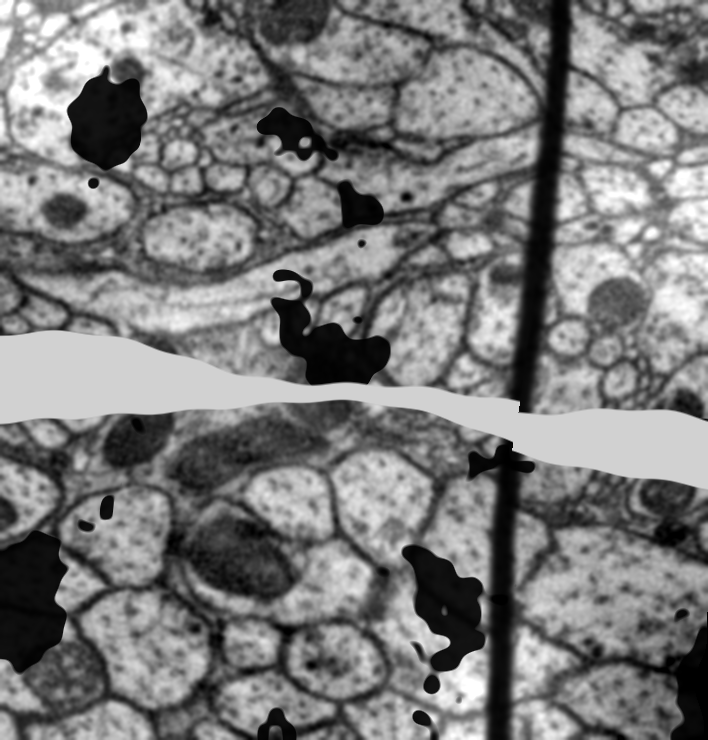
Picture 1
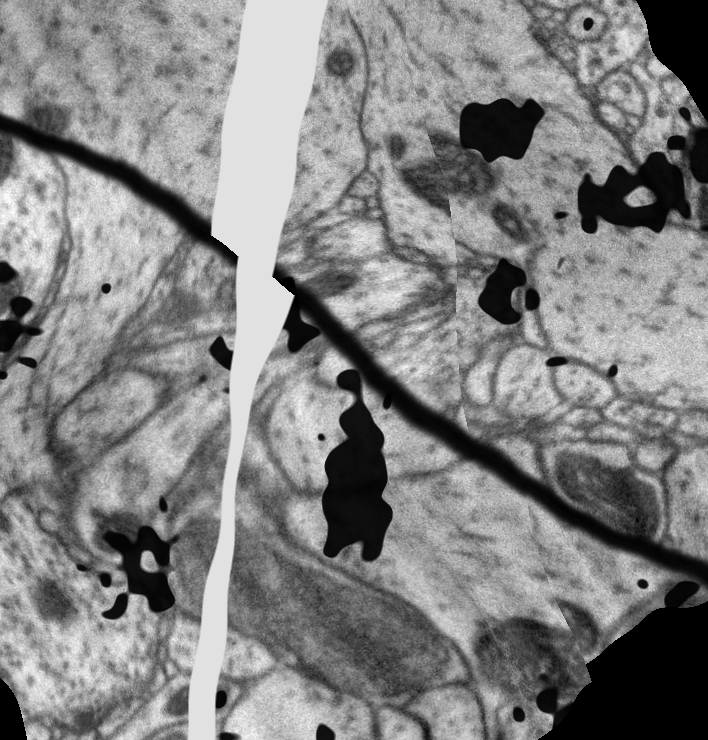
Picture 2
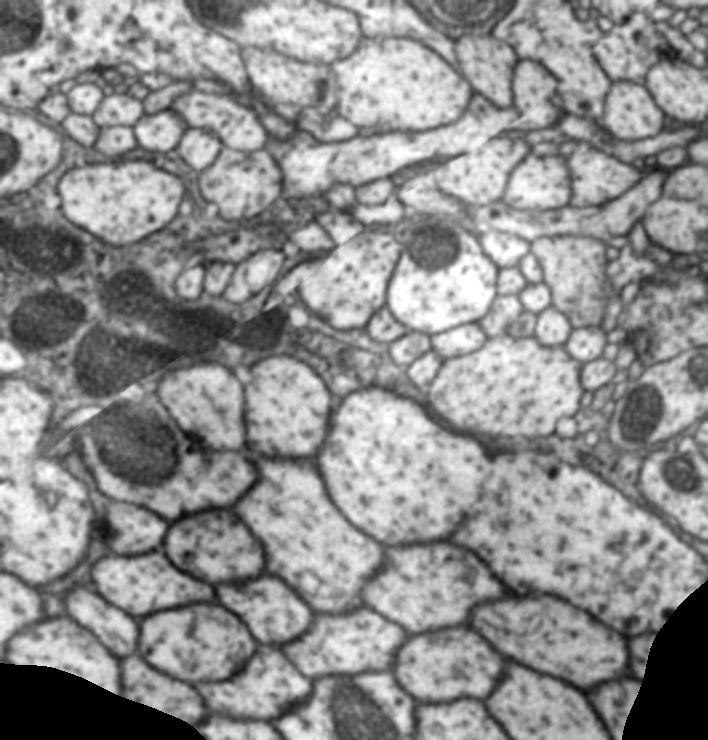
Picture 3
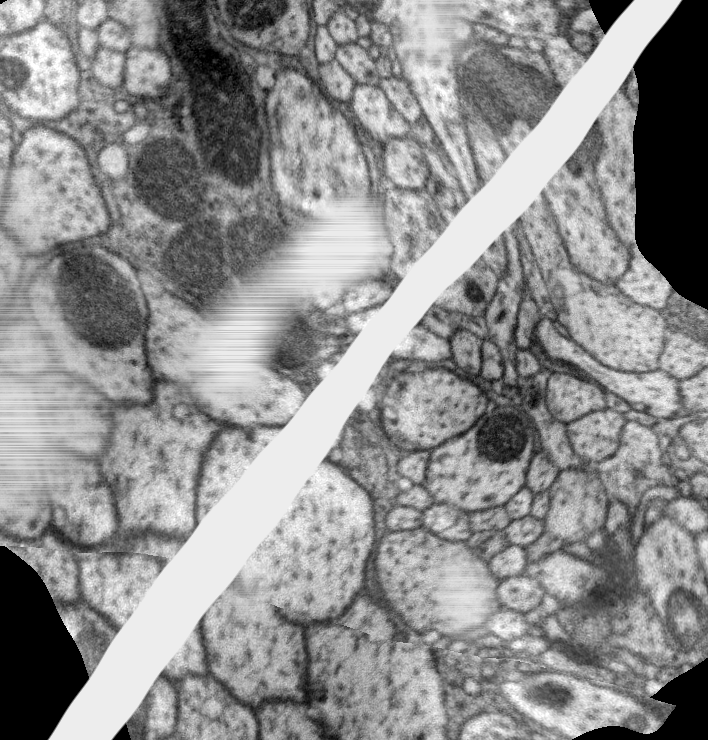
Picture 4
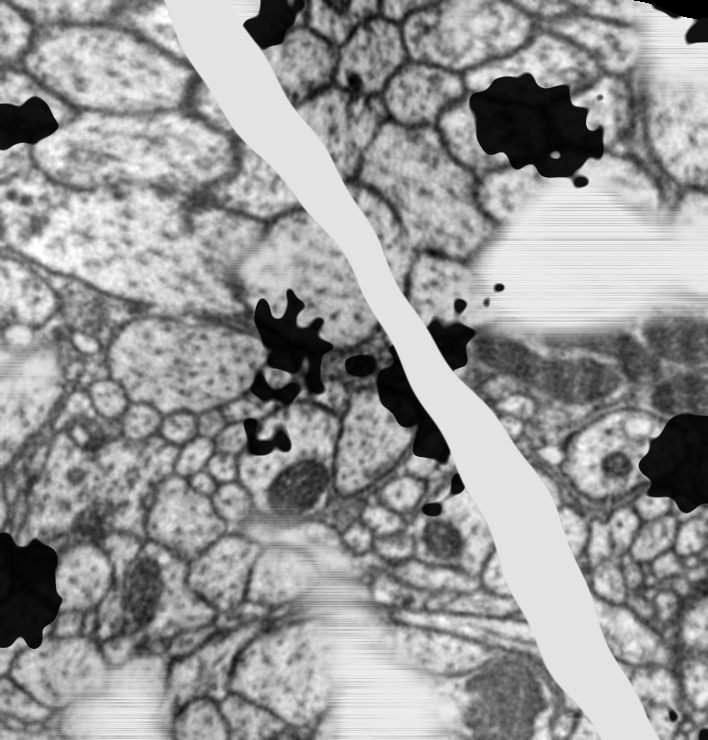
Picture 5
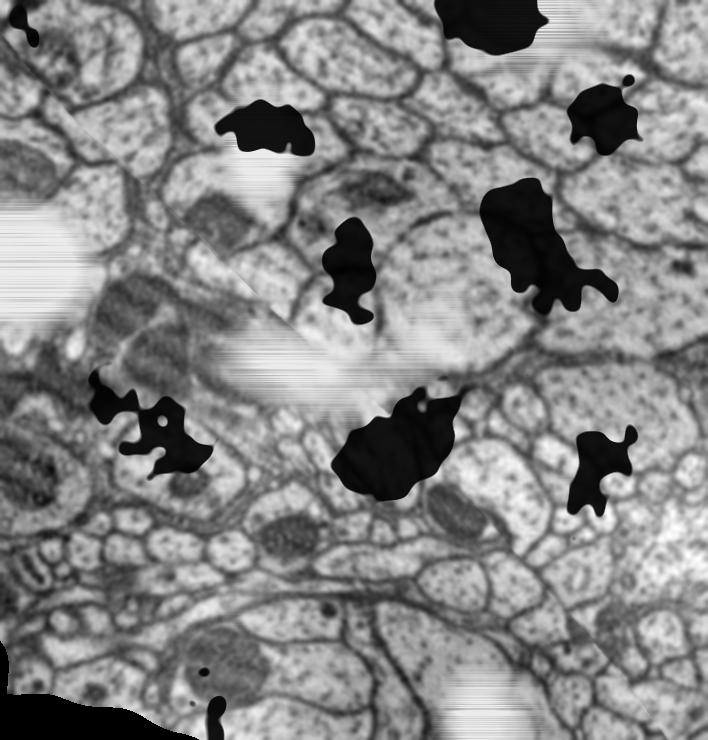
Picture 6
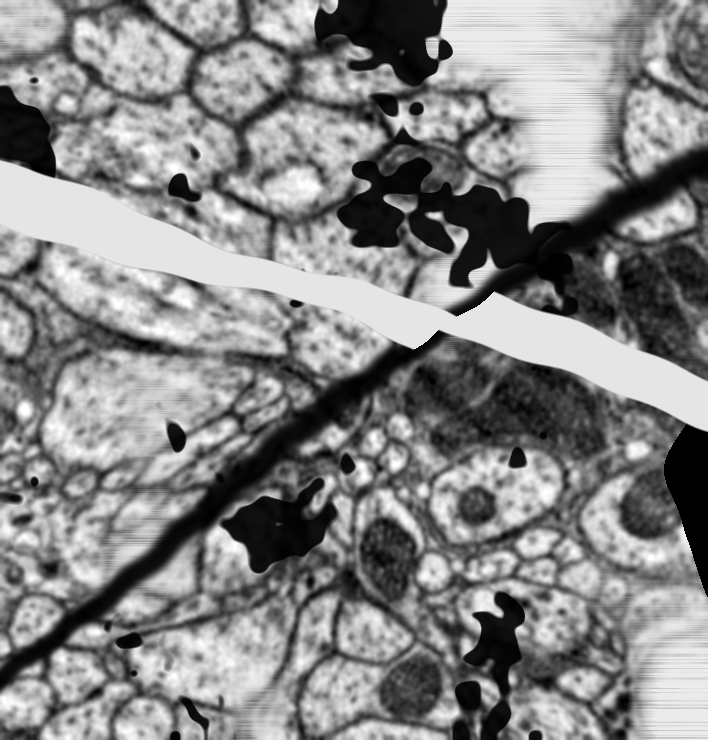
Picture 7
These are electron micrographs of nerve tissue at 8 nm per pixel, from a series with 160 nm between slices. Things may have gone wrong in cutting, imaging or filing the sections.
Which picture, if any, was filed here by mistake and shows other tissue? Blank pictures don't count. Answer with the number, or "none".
2

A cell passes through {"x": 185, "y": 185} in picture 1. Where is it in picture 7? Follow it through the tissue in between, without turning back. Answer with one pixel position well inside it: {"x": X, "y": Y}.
{"x": 534, "y": 543}

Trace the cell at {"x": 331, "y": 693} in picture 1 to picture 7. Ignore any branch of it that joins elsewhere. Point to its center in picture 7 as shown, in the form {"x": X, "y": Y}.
{"x": 501, "y": 148}

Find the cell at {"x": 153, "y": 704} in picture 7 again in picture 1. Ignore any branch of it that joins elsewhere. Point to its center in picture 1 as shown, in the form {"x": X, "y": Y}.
{"x": 576, "y": 103}

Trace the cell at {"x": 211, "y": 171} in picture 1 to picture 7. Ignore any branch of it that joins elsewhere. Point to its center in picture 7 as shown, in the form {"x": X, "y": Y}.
{"x": 499, "y": 564}

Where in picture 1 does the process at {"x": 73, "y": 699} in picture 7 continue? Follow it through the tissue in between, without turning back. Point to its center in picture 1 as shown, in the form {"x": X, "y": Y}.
{"x": 645, "y": 130}

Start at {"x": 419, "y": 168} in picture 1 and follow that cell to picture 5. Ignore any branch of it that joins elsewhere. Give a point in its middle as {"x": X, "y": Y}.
{"x": 205, "y": 673}

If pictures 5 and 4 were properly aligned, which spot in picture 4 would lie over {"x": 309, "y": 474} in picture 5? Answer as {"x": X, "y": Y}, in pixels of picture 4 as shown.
{"x": 491, "y": 433}

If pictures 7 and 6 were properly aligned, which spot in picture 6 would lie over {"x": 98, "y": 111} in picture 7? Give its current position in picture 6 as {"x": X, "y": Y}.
{"x": 672, "y": 187}

